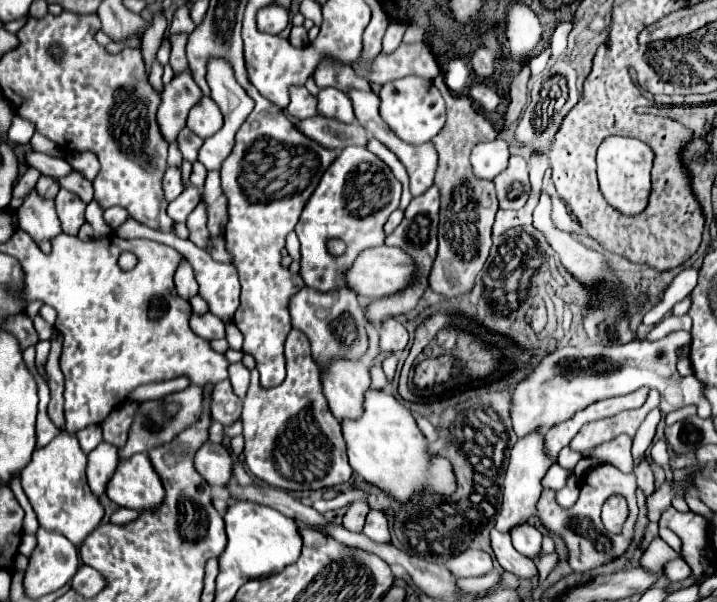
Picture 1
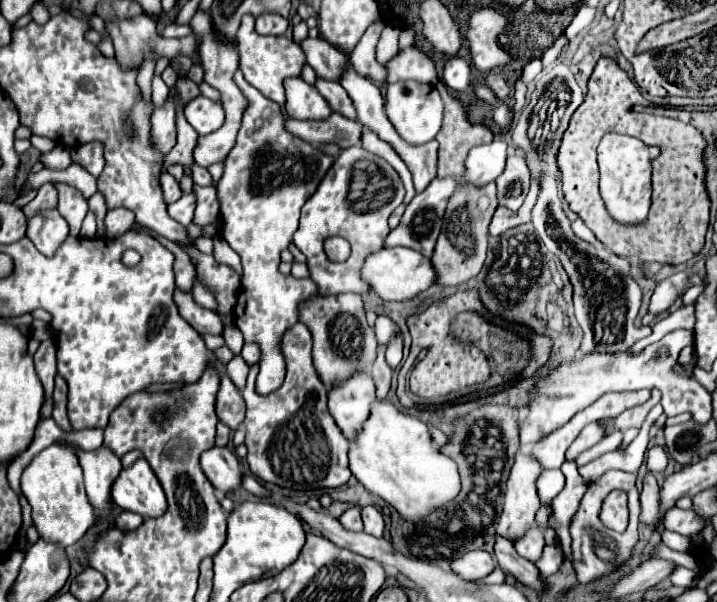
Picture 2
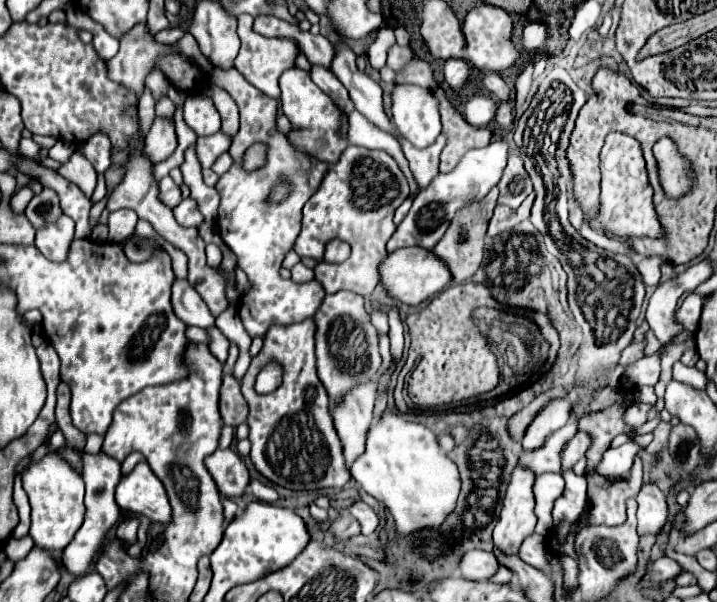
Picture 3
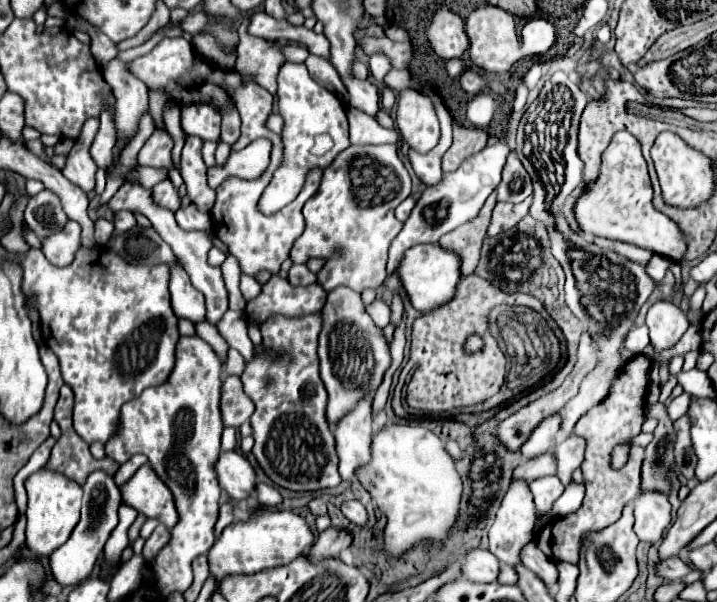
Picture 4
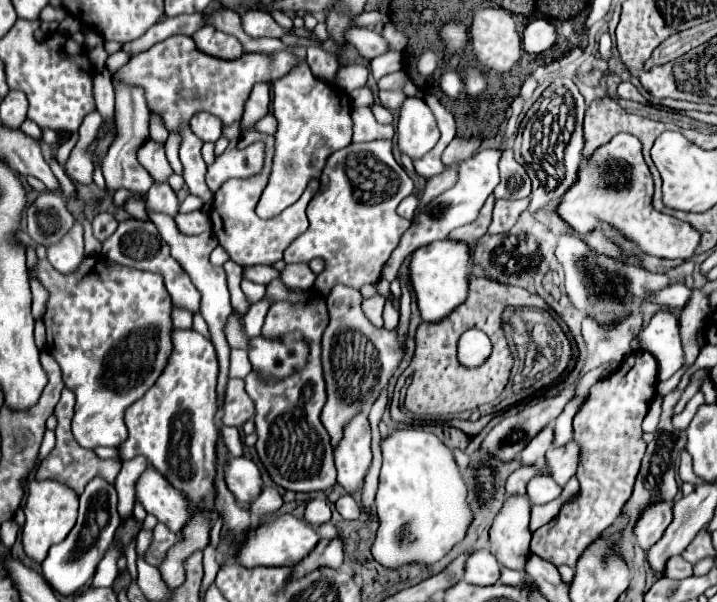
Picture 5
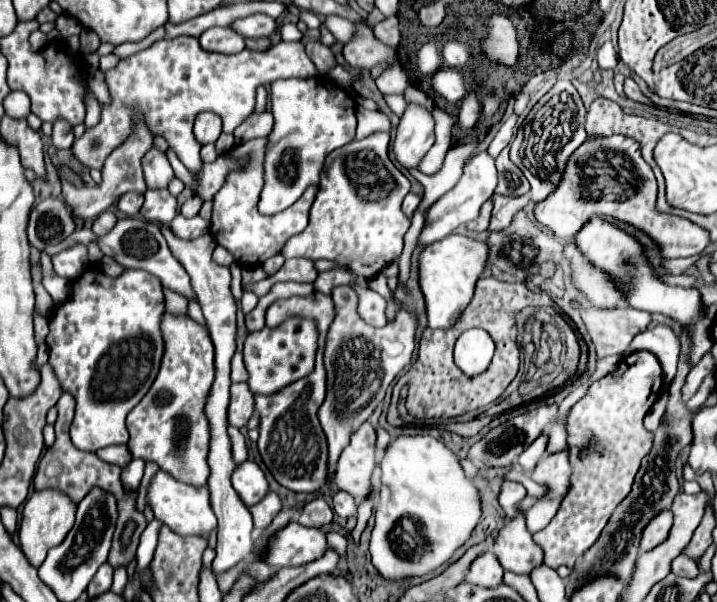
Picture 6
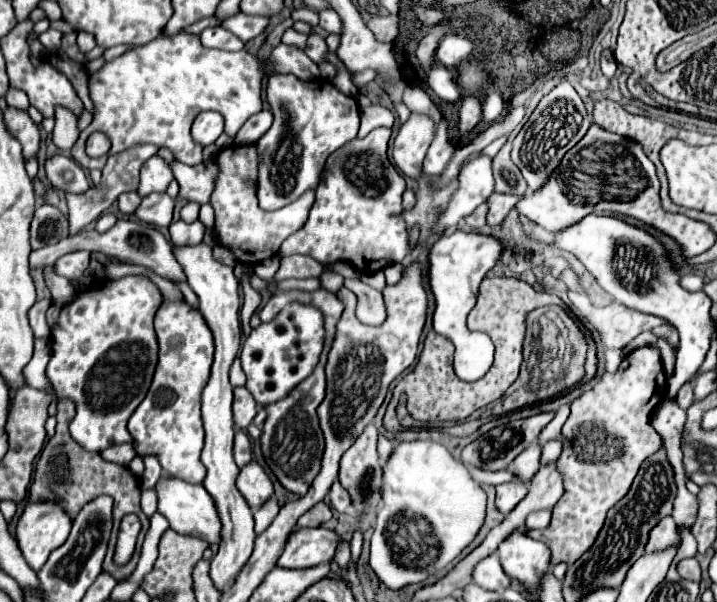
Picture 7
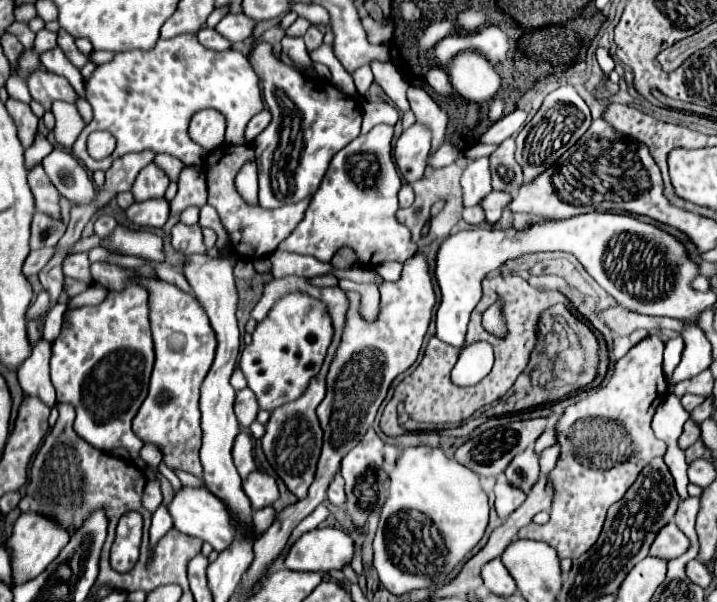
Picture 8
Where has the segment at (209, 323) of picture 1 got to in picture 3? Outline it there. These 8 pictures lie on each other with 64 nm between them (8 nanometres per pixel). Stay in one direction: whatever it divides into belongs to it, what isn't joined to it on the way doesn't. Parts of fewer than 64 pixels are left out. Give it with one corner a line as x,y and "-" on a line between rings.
176,280
172,286
172,306
180,320
184,320
188,326
198,328
212,328
214,316
210,314
208,306
198,298
198,292
188,284
188,280

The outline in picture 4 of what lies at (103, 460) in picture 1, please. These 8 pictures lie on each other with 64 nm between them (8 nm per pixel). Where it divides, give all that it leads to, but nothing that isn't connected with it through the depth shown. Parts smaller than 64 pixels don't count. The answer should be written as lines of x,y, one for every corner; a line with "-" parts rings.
104,470
92,472
92,476
84,484
82,518
78,526
74,528
70,540
62,544
58,550
54,550
54,554
50,554
50,572
60,584
76,586
92,574
96,562
100,560
106,540
110,538
112,530
118,524
118,506
120,500
118,500
118,486
114,482
114,476
108,476

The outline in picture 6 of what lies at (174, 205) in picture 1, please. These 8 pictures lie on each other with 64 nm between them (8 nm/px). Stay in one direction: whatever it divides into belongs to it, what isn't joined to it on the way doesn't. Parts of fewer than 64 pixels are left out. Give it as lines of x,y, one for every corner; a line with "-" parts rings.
178,214
172,222
170,222
174,234
178,234
180,238
184,240
192,240
192,238
198,238
202,236
204,232
208,232
210,228
210,222
204,220
202,216
194,216
194,218
184,218
182,214

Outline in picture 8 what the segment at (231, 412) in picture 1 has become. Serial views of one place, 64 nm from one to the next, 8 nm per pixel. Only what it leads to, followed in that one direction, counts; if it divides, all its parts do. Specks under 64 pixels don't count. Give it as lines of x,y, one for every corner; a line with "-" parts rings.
244,388
244,390
238,390
238,392
236,392
234,412
236,412
236,418
238,418
240,426
244,426
244,428
248,428
248,426
256,420
258,402
256,402
254,392
252,392
250,388

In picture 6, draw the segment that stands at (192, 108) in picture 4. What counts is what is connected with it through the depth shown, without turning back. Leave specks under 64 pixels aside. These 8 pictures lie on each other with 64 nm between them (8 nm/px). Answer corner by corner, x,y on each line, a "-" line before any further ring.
200,112
194,120
194,136
200,144
216,142
222,132
222,120
212,112

